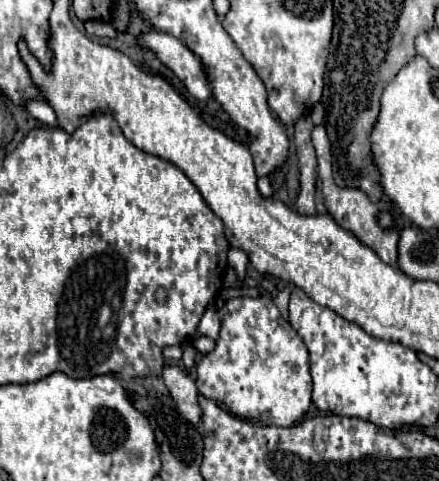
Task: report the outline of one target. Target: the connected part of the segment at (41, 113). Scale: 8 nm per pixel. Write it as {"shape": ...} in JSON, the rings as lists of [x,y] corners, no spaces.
{"shape":[[[29,98],[29,100],[25,100],[23,108],[25,108],[33,118],[37,118],[39,122],[43,122],[43,124],[47,124],[47,126],[57,126],[55,112],[51,110],[51,106],[49,106],[47,102],[43,102],[43,100],[39,100],[39,98]]]}

